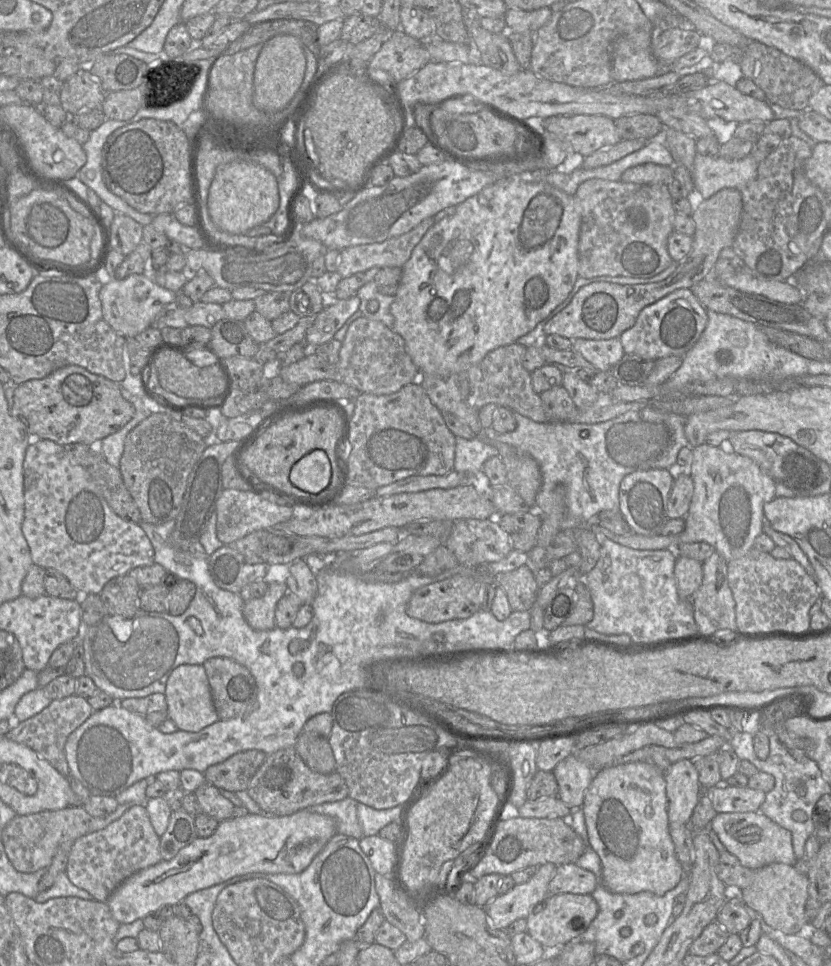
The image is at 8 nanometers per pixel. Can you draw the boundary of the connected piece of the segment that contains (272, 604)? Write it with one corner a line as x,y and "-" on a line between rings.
271,583
265,595
244,602
243,616
255,630
271,630
276,627
275,610
279,600
288,592
284,583

